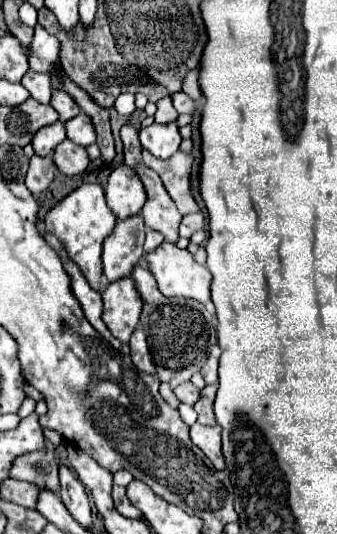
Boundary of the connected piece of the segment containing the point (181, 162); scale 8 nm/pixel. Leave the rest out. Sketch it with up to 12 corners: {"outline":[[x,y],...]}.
{"outline":[[191,155],[143,163],[161,177],[181,215],[199,211],[189,187]]}

